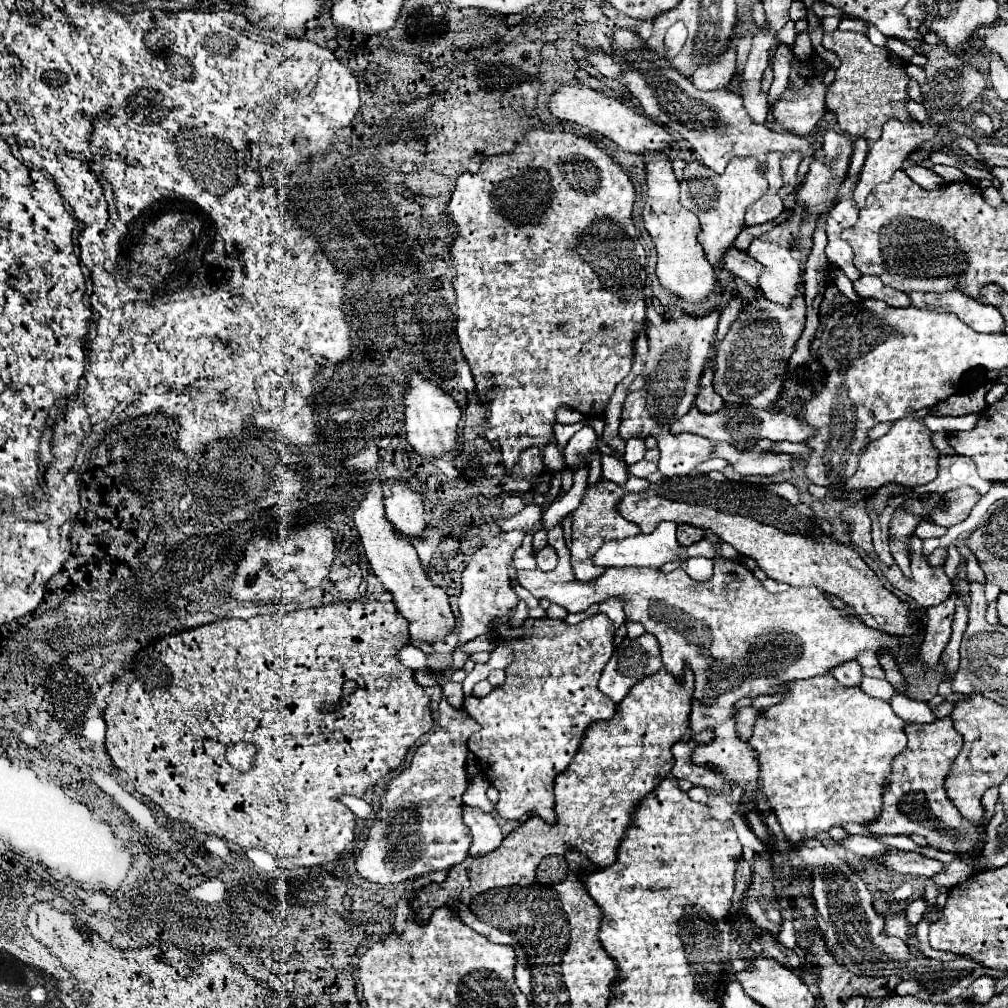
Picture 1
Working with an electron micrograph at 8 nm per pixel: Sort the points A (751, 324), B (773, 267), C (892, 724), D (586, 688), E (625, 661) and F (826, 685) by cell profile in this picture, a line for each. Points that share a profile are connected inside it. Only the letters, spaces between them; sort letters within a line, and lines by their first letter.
A
B
C F
D
E

